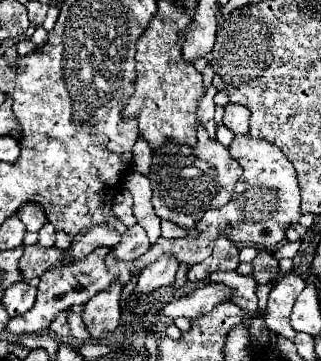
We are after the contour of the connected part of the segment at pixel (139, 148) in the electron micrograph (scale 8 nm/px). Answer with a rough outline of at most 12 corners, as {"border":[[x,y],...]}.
{"border":[[140,136],[133,147],[132,170],[147,176],[152,150]]}

